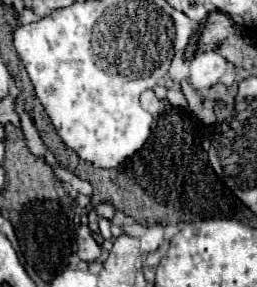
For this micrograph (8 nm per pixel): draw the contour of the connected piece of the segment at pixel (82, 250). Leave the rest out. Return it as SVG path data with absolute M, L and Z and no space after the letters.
M81 225L77 231L77 255L83 261L95 261L101 253L101 247L95 243L95 239L91 237L91 231L87 225Z

